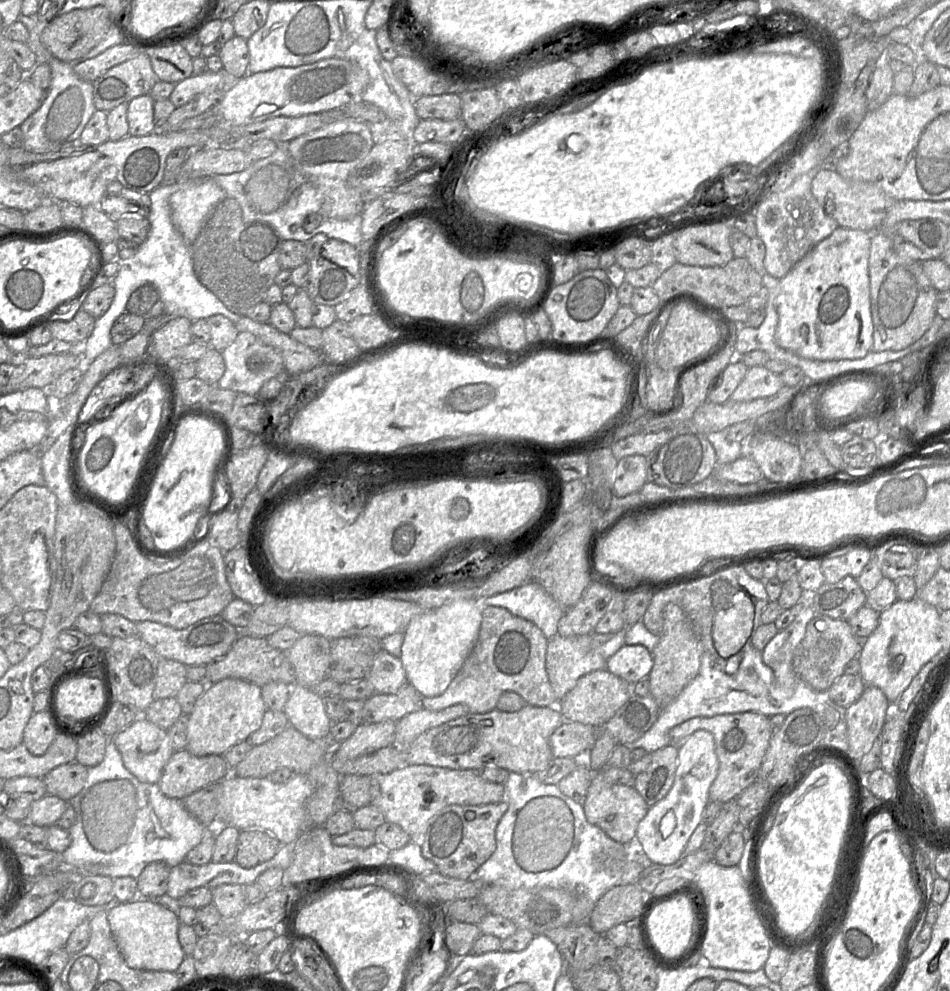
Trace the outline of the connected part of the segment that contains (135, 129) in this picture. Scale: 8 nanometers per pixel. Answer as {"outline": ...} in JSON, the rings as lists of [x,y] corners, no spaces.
{"outline":[[[149,94],[136,97],[127,105],[130,136],[146,136],[156,131],[153,109],[154,100]]]}

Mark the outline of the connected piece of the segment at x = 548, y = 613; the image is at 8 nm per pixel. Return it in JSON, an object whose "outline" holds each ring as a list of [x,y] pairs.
{"outline":[[[535,581],[488,596],[481,602],[484,606],[505,608],[513,615],[532,622],[547,639],[557,634],[558,622],[565,613],[564,607]]]}

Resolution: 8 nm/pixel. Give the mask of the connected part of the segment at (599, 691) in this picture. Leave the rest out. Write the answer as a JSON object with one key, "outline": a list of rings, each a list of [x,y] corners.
{"outline":[[[606,669],[593,671],[579,679],[576,686],[557,703],[564,720],[602,727],[634,694],[634,684],[629,684]]]}

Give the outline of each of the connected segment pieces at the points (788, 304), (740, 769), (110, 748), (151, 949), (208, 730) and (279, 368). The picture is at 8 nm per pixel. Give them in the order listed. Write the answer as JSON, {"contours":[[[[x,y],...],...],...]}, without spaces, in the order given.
{"contours":[[[[837,227],[779,281],[775,341],[815,360],[859,359],[873,344],[868,260],[872,232]]],[[[754,711],[694,717],[670,731],[671,741],[674,744],[680,744],[697,730],[712,733],[719,762],[717,776],[709,789],[709,800],[724,804],[731,799],[736,799],[758,778],[758,771],[773,734],[770,717]]],[[[112,739],[108,740],[102,762],[88,768],[84,787],[68,802],[75,810],[76,819],[68,830],[71,844],[62,856],[67,869],[75,869],[80,875],[103,875],[112,879],[131,876],[137,879],[152,862],[160,861],[173,867],[185,861],[187,853],[201,842],[207,827],[189,813],[182,799],[170,798],[157,783],[141,782],[131,774]]],[[[151,901],[119,903],[107,912],[111,933],[126,964],[135,970],[175,972],[185,958],[178,940],[177,913]]],[[[237,678],[209,683],[188,715],[186,749],[195,756],[224,755],[232,746],[248,740],[249,736],[259,729],[266,709],[261,687],[254,683]]],[[[240,332],[235,341],[221,353],[226,369],[217,386],[236,393],[257,396],[266,381],[284,370],[281,355],[273,347],[266,345],[250,332]]]]}

